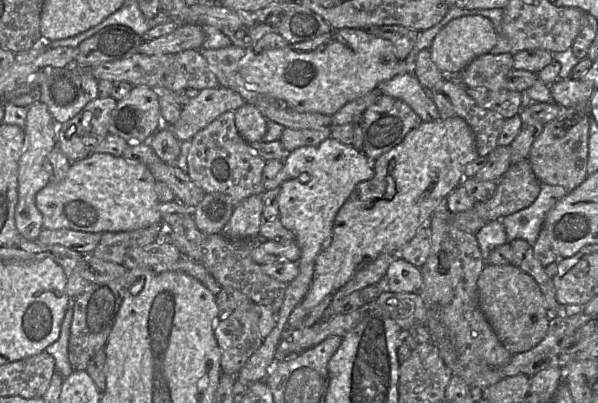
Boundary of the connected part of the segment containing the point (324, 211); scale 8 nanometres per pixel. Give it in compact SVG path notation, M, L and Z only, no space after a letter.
M330 137L317 146L295 149L284 158L280 171L278 219L284 228L294 234L294 239L300 248L299 274L288 284L283 304L276 314L275 327L237 374L237 379L243 385L248 387L253 383L264 381L275 365L276 349L289 316L302 302L310 288L317 256L331 243L335 217L355 186L374 177L372 163L363 151L358 151L352 145L344 145Z

